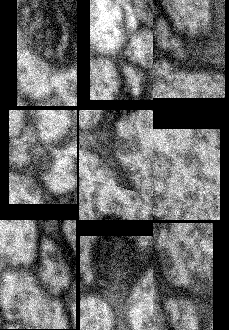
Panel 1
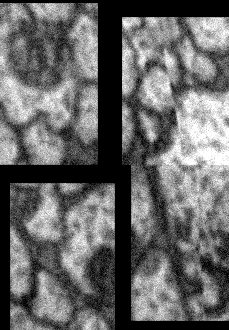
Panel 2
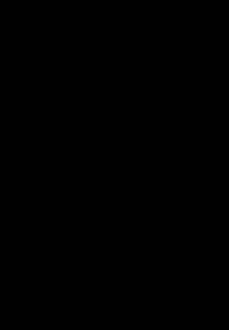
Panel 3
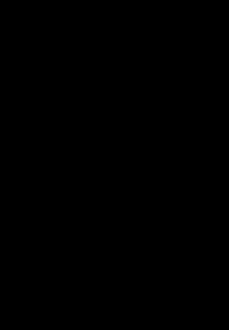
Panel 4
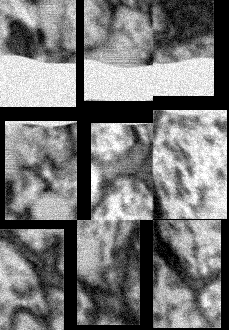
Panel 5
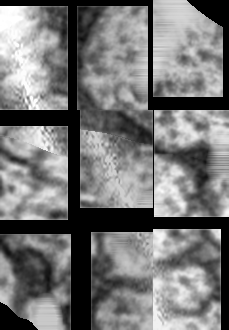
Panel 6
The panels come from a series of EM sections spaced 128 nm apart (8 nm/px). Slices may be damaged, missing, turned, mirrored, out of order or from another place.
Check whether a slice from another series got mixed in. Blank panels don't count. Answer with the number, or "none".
none

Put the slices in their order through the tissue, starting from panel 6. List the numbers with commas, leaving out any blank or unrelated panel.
6, 5, 2, 1

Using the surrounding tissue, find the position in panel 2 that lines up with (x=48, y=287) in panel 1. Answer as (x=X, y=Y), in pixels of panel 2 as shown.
(x=42, y=316)

